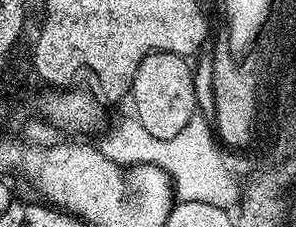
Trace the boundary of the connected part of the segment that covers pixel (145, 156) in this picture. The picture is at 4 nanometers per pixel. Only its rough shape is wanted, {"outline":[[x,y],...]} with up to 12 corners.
{"outline":[[193,116],[174,138],[135,118],[98,148],[121,166],[149,164],[180,200],[235,209],[235,171],[217,155],[213,125]]}

